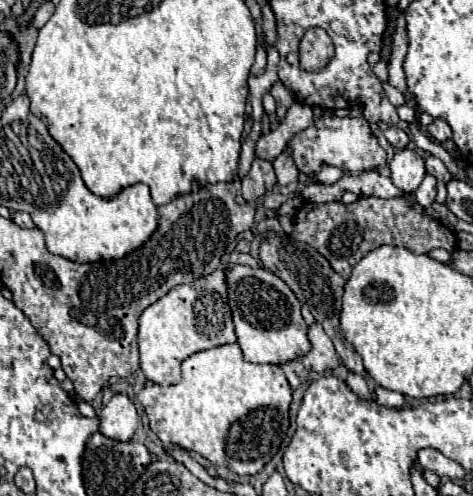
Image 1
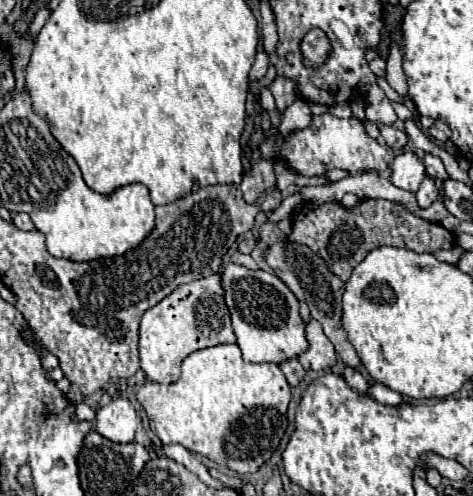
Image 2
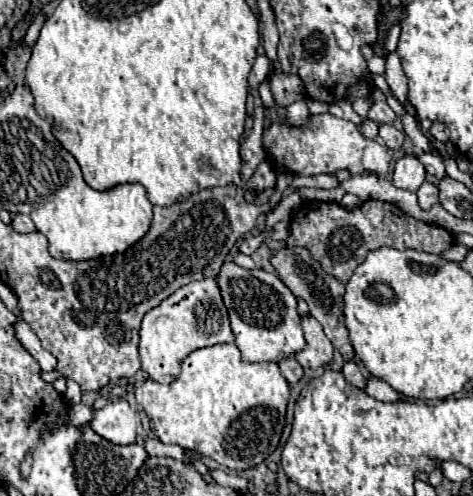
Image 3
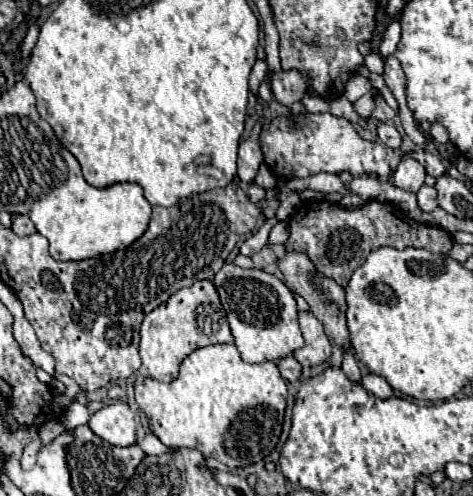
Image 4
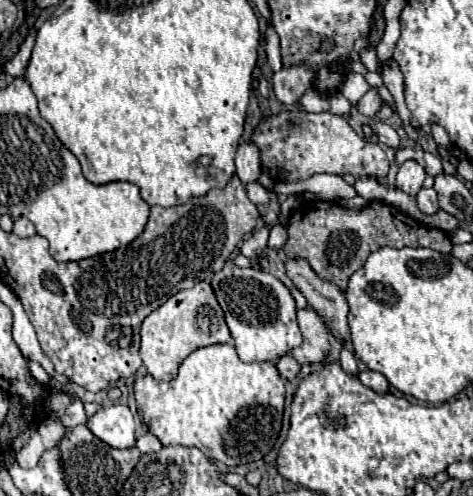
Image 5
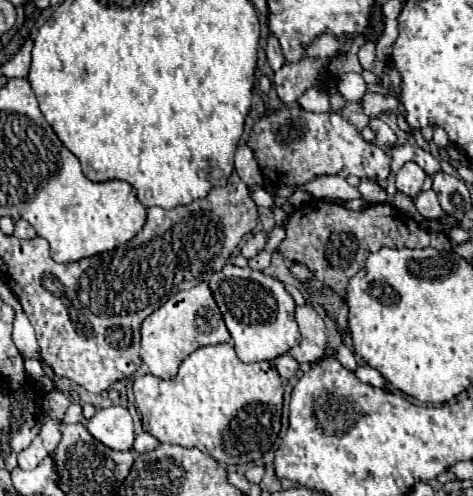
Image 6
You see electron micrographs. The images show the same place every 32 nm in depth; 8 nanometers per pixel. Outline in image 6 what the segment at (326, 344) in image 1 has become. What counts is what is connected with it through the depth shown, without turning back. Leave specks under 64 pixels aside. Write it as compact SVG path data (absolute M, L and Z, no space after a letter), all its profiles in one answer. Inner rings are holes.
M310 304L296 306L296 322L300 328L300 342L290 350L290 354L300 364L312 364L326 352L326 324Z

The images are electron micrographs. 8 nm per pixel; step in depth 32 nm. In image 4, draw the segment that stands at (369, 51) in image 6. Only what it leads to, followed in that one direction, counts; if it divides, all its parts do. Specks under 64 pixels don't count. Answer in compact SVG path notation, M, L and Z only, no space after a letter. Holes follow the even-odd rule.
M376 52L366 54L366 56L364 56L364 64L366 64L366 68L368 68L370 72L376 72L376 74L382 74L382 70L384 70L384 60L382 60Z

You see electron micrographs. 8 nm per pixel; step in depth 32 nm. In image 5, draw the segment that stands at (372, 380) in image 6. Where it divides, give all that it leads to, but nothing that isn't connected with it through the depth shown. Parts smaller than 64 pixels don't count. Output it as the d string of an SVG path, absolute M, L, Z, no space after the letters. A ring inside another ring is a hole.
M370 368L360 370L360 372L358 372L358 380L360 380L364 386L368 386L368 388L380 392L380 394L386 394L386 392L390 390L388 380L386 380L380 372L374 372L374 370L370 370Z

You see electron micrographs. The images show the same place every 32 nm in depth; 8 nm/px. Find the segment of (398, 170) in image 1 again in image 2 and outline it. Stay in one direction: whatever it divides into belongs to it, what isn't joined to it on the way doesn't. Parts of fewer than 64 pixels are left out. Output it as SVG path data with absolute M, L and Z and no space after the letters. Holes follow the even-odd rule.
M404 152L394 158L394 162L392 162L392 184L394 186L416 192L424 178L426 178L424 164L416 154Z

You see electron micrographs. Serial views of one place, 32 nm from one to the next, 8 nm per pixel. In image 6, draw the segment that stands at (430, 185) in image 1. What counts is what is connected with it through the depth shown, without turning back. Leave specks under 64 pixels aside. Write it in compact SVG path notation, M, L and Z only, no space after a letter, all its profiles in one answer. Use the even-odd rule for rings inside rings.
M432 190L418 194L418 196L414 198L414 206L416 206L416 210L418 210L426 220L436 220L436 218L440 218L440 216L444 214L444 210L440 208L440 202L438 202L438 198L436 198L436 194L434 194Z

